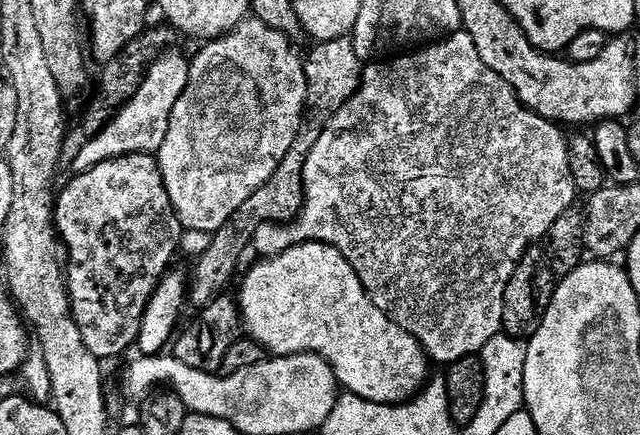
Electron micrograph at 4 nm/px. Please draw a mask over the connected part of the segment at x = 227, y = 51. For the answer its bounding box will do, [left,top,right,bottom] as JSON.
[156,17,308,233]

